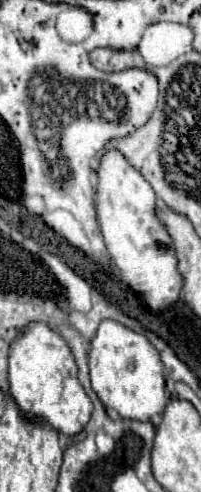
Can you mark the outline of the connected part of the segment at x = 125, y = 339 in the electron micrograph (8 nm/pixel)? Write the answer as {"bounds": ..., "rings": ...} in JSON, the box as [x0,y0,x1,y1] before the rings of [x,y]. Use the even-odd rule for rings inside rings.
{"bounds":[88,319,168,421],"rings":[[[106,319],[100,323],[92,349],[88,353],[90,381],[98,399],[108,411],[132,421],[150,421],[152,415],[160,415],[166,407],[168,395],[164,391],[164,365],[158,351],[144,335],[130,331],[128,327]]]}

